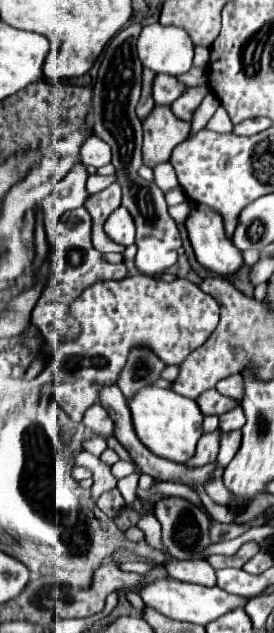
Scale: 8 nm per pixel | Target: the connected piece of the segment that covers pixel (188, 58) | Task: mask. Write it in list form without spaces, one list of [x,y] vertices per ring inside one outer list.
[[[148,24],[142,28],[142,34],[138,38],[138,56],[144,66],[152,68],[156,74],[172,74],[180,76],[186,74],[192,68],[192,56],[194,56],[194,44],[186,30],[174,28],[174,26],[162,26],[162,24]]]

